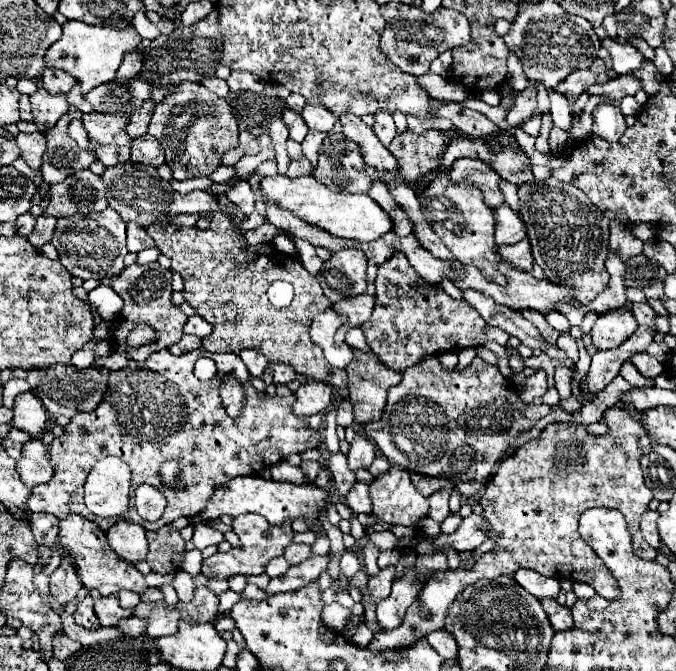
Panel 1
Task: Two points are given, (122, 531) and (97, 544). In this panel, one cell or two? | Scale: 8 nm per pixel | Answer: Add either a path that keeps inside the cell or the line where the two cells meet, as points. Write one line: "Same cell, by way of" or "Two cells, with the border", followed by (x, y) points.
Two cells, with the border (106, 532), (106, 537), (109, 546), (117, 553), (117, 556), (120, 556), (123, 560), (126, 560), (129, 564), (135, 565)

